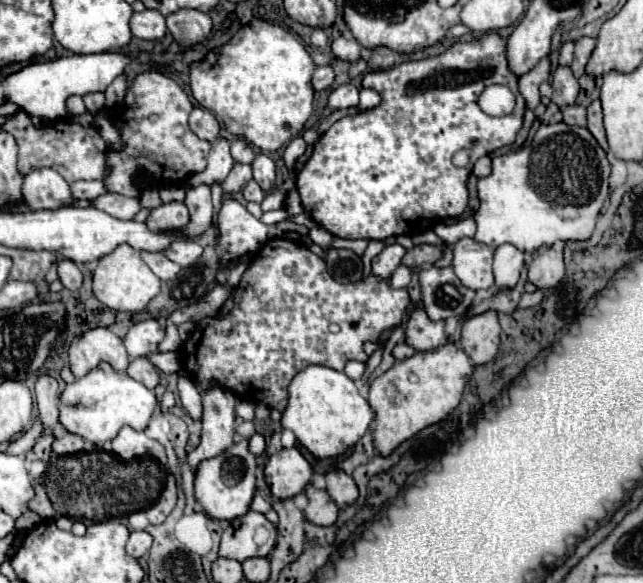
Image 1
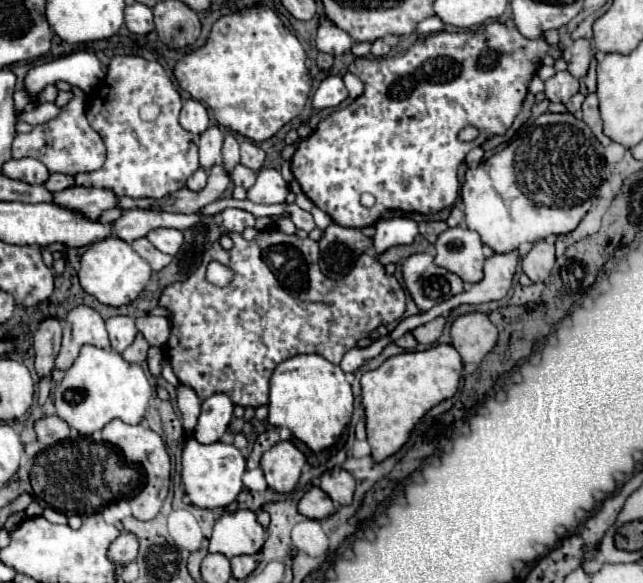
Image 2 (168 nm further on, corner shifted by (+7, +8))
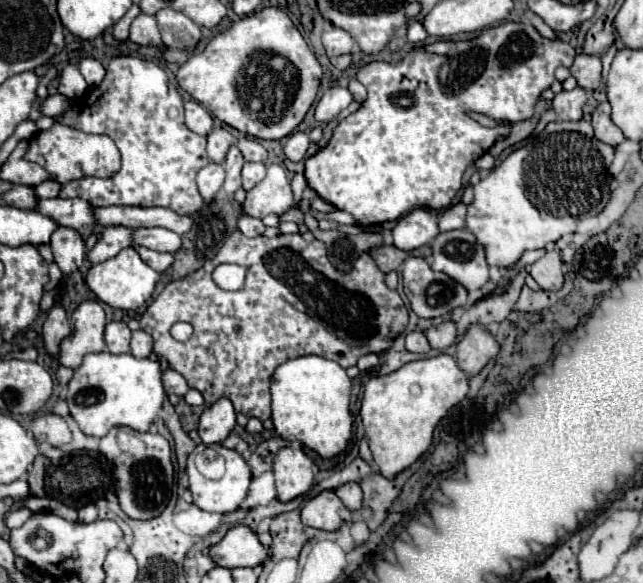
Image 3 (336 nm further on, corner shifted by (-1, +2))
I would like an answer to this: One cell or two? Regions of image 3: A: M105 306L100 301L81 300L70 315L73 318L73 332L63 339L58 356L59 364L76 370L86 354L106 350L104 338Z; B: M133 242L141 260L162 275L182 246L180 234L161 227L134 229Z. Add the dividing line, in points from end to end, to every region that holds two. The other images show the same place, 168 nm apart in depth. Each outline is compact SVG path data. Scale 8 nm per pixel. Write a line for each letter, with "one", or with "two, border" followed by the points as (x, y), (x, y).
A: one
B: two, border (136, 249), (140, 245), (144, 245), (156, 251), (166, 251), (173, 255)

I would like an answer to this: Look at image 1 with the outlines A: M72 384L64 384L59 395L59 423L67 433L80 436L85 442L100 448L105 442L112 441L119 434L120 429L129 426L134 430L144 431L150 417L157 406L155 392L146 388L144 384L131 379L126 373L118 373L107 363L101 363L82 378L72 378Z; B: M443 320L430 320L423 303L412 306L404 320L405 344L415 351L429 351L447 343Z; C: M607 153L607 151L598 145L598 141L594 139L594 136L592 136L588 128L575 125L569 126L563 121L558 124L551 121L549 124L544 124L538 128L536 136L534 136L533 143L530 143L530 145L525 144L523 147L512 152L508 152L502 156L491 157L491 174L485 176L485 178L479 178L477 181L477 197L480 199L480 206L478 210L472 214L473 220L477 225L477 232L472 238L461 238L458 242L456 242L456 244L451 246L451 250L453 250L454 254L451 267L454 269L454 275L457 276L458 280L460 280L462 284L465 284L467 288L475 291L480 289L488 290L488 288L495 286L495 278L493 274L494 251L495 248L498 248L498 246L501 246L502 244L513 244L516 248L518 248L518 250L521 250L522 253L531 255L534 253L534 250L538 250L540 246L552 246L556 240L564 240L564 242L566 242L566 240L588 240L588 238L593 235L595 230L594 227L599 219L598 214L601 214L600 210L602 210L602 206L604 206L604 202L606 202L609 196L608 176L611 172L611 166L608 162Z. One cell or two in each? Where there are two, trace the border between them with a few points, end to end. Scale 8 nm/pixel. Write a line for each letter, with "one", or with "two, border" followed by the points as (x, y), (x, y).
A: one
B: one
C: two, border (472, 237), (483, 243), (494, 249)

